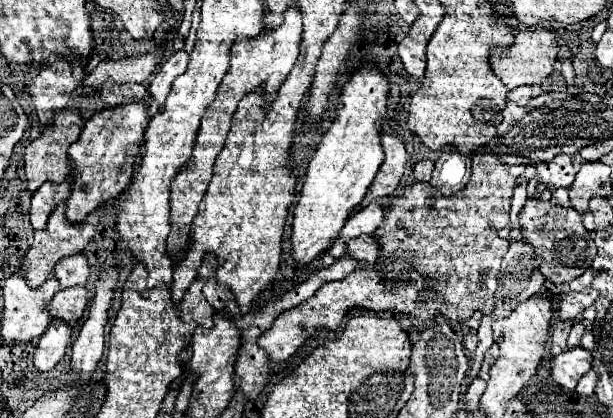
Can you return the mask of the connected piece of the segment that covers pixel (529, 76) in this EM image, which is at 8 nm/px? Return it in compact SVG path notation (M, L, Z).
M524 29L524 31L516 31L514 33L514 43L510 47L506 47L506 51L502 49L494 49L488 57L488 63L492 67L492 71L496 73L496 77L508 87L508 89L516 89L520 85L540 85L546 81L546 77L552 73L552 65L556 61L556 39L550 31L546 29Z

